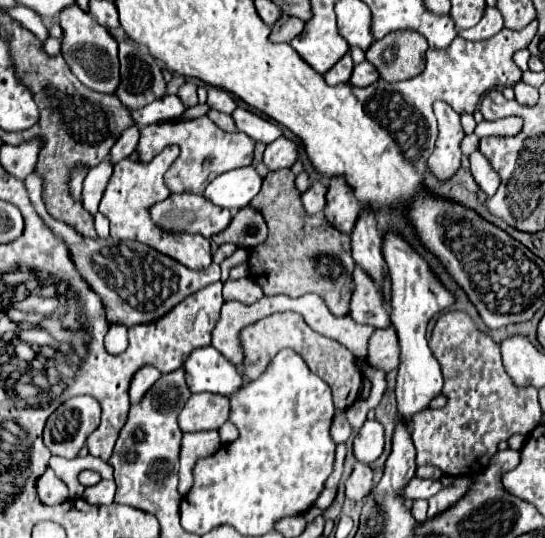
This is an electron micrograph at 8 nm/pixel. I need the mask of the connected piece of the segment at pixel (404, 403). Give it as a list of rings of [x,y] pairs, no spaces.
[[[388,231],[384,235],[382,255],[390,267],[390,279],[392,279],[392,325],[398,331],[400,339],[400,369],[398,369],[398,385],[396,385],[396,403],[398,403],[398,415],[404,419],[406,425],[412,423],[412,417],[420,411],[430,409],[430,401],[442,393],[442,371],[440,363],[434,359],[428,341],[426,341],[426,325],[430,317],[436,313],[442,313],[450,309],[456,301],[454,293],[450,293],[440,279],[430,269],[426,257],[414,249],[412,243],[408,243],[398,231]]]

